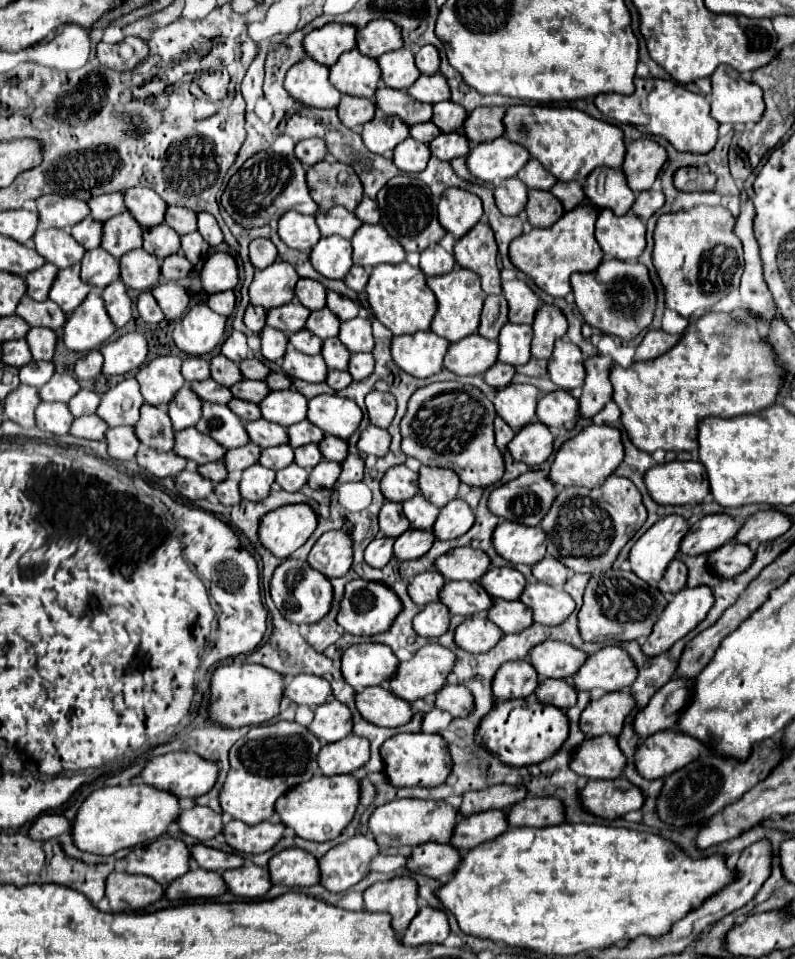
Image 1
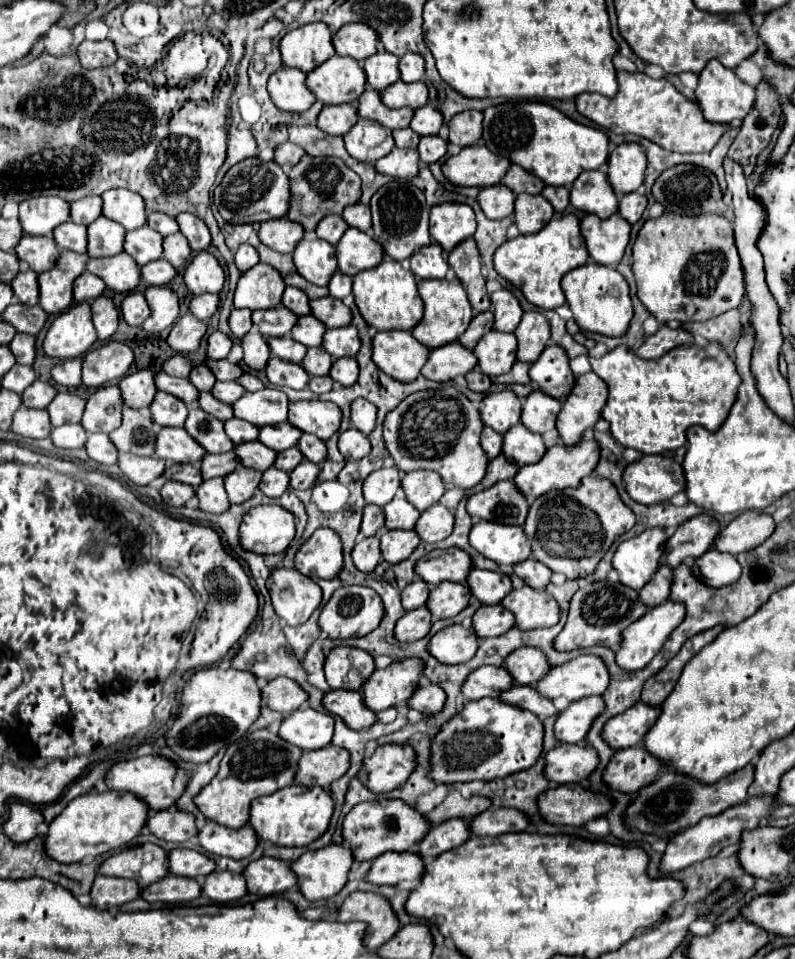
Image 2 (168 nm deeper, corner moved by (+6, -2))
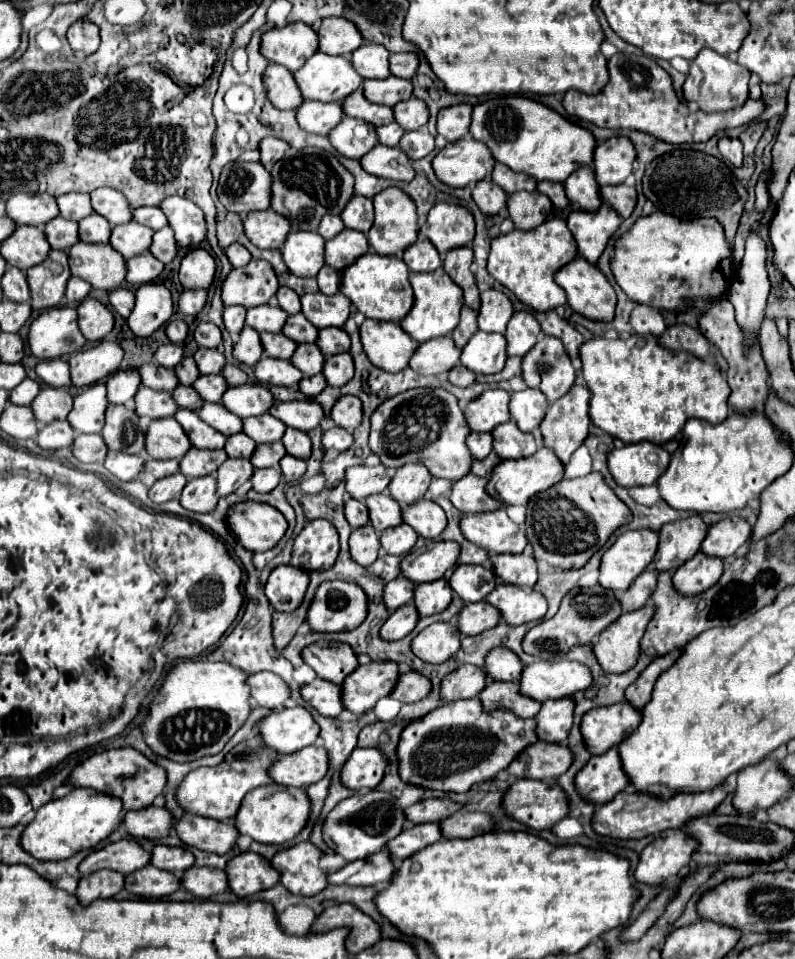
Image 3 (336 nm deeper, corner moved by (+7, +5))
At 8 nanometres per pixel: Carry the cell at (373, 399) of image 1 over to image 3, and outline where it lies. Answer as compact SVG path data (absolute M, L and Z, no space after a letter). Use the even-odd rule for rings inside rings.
M344 395L338 397L338 401L334 403L330 417L334 419L334 423L346 431L354 431L356 425L360 425L362 421L362 405L358 397L352 395Z

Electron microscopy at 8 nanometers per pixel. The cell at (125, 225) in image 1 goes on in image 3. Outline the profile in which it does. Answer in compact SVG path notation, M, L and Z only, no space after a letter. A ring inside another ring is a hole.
M98 213L84 217L78 227L80 227L78 229L80 241L86 243L108 243L108 233L112 231L108 221L104 221L104 217L100 217Z

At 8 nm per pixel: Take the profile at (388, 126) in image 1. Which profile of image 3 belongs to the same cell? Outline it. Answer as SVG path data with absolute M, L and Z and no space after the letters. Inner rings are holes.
M344 117L328 133L328 139L340 155L352 159L364 157L378 143L376 129L372 129L372 125L364 125L364 121L356 121L354 117Z

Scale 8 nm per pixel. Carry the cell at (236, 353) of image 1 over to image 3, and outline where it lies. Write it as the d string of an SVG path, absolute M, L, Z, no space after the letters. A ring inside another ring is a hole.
M200 323L194 329L194 339L200 347L218 347L222 343L222 333L214 323Z

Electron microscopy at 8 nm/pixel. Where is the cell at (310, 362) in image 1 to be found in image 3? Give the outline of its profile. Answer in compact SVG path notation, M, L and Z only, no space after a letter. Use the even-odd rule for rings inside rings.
M262 357L254 367L254 375L262 385L280 387L294 387L302 379L302 373L290 361L276 361L272 357Z

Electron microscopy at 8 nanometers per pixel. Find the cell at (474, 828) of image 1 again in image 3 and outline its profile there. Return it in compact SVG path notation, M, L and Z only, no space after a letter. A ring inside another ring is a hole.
M424 823L424 825L406 825L404 831L388 841L386 849L390 853L392 861L402 861L404 857L440 841L440 829L438 825Z

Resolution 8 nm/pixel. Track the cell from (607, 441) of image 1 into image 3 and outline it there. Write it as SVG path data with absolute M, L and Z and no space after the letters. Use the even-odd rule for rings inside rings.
M542 447L526 459L504 459L504 461L500 461L490 473L486 493L506 507L508 505L526 505L530 501L530 497L534 497L536 493L540 493L544 489L550 489L562 477L564 477L564 467L560 465L558 457L550 449Z

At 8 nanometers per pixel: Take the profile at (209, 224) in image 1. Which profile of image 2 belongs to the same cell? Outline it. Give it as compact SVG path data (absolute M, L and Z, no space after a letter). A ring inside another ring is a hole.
M181 214L175 220L179 222L179 228L185 234L185 238L189 240L189 246L191 246L193 252L201 252L201 250L209 248L211 234L209 234L207 224L199 216L195 216L195 214Z

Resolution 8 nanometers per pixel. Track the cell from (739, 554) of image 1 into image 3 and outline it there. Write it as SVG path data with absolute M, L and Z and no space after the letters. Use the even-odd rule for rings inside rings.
M698 551L690 561L674 571L672 583L682 595L700 595L720 579L722 571L722 561L716 561L716 557L700 557Z

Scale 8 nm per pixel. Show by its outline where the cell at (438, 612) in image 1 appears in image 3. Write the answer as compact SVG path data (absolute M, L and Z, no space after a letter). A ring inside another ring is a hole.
M402 605L394 613L390 613L390 617L384 621L384 625L380 627L380 637L384 641L398 641L414 629L416 621L418 621L416 607L414 605Z

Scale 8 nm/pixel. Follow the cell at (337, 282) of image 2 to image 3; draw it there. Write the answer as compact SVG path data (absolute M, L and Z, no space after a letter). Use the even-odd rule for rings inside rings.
M324 265L318 275L316 275L316 281L318 281L318 289L324 293L324 295L332 295L338 291L340 287L340 275L334 271L334 269L328 269L328 265Z

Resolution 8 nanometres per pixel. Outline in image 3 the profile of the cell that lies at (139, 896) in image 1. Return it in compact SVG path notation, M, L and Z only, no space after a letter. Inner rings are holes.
M108 869L94 871L78 881L78 889L76 889L78 903L90 905L96 899L110 899L124 889L122 883L124 883L124 875L116 871L108 871Z

